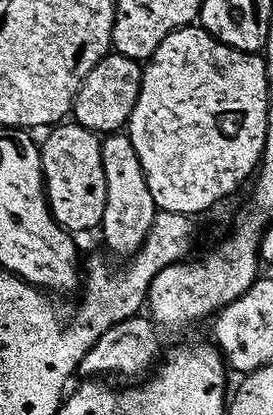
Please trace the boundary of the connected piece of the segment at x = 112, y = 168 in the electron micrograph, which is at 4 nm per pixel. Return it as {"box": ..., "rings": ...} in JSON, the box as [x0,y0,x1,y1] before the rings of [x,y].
{"box":[101,134,157,258],"rings":[[[107,134],[102,137],[103,149],[101,158],[105,166],[105,214],[101,225],[103,240],[111,252],[116,252],[122,258],[130,258],[139,251],[145,242],[149,230],[155,221],[157,211],[153,202],[153,194],[149,194],[149,182],[145,182],[145,174],[141,170],[141,158],[137,158],[137,150],[133,150],[133,142],[125,134]]]}

